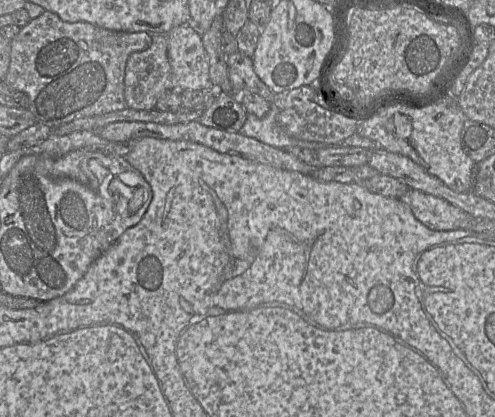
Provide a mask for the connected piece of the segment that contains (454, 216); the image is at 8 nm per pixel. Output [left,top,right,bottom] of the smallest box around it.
[399,189,473,231]

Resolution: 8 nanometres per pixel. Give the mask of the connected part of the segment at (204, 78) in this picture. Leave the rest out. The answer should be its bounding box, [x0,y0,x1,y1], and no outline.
[166,24,209,90]

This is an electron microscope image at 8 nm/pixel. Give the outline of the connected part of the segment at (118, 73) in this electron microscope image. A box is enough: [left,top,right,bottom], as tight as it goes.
[3,10,151,129]

